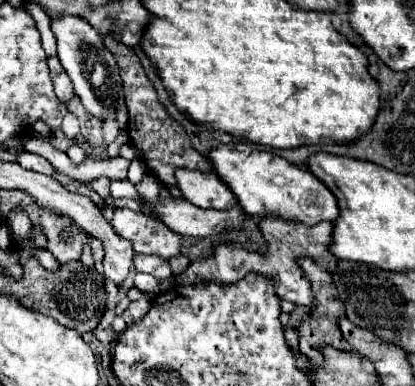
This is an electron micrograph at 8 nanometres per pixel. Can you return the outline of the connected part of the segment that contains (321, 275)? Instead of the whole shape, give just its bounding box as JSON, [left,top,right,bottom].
[299,259,349,363]

